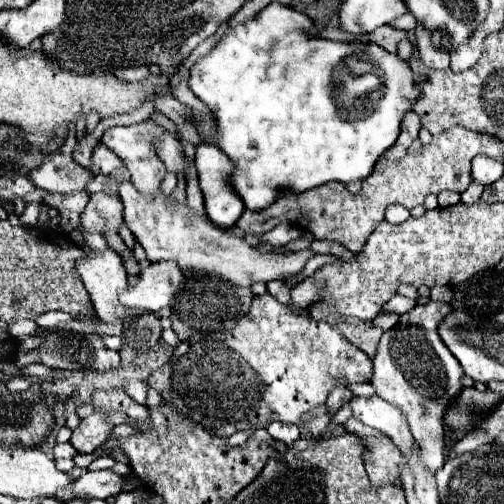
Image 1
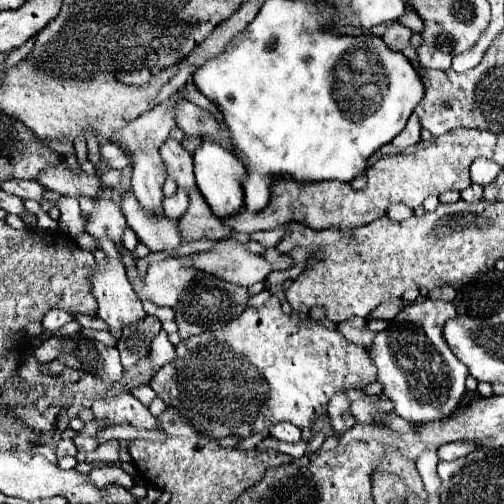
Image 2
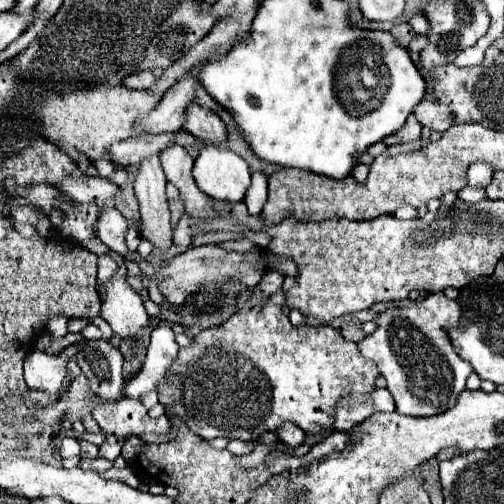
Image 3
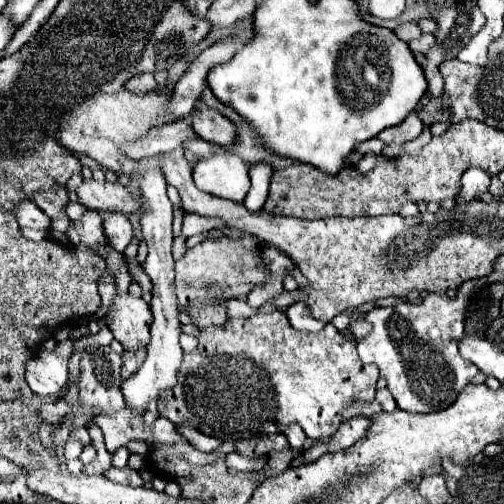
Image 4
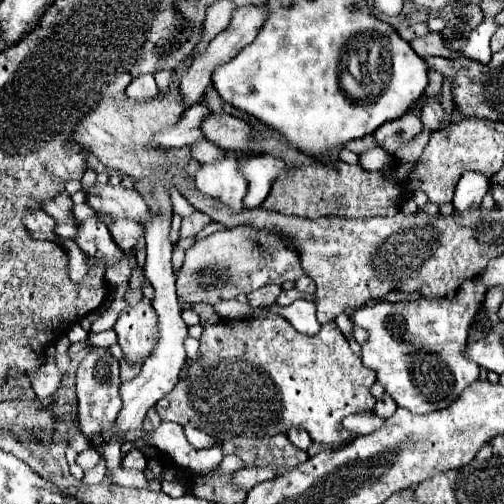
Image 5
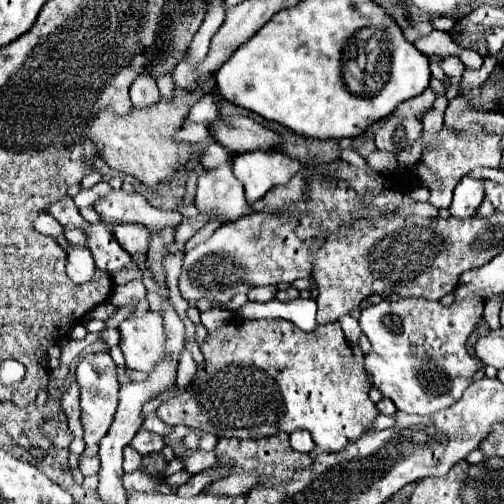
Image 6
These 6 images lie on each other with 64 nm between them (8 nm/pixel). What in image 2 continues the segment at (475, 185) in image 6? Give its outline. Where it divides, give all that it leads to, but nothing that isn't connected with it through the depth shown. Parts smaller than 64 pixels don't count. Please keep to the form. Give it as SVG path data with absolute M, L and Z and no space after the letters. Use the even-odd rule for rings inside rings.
M476 158L470 166L470 176L472 176L472 182L474 184L480 184L480 186L488 186L490 182L496 180L496 176L500 174L500 166L492 160L484 160L484 158Z

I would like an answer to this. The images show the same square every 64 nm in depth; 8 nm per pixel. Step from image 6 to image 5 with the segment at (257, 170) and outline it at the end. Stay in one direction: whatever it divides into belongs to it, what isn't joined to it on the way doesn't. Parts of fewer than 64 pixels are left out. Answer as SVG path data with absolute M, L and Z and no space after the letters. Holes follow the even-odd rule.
M246 156L240 160L240 172L248 180L248 194L244 198L246 208L258 208L266 200L272 182L284 176L290 166L274 156Z

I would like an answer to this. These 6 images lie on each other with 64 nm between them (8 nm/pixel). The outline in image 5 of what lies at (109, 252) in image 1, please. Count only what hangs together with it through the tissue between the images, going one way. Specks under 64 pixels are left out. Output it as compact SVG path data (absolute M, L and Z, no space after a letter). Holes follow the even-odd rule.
M136 302L128 304L114 324L118 344L122 346L124 358L132 364L144 362L156 346L156 314L150 304Z

